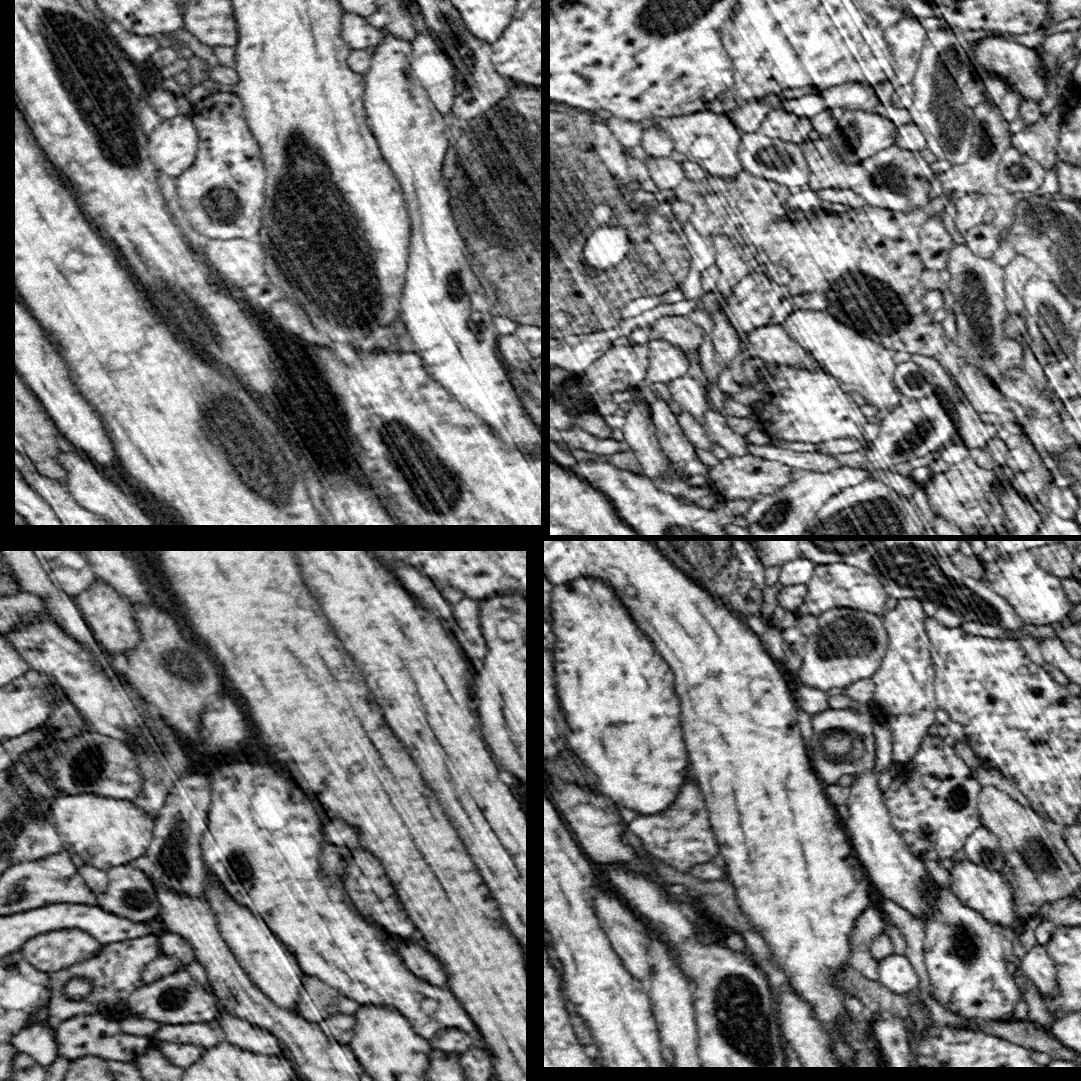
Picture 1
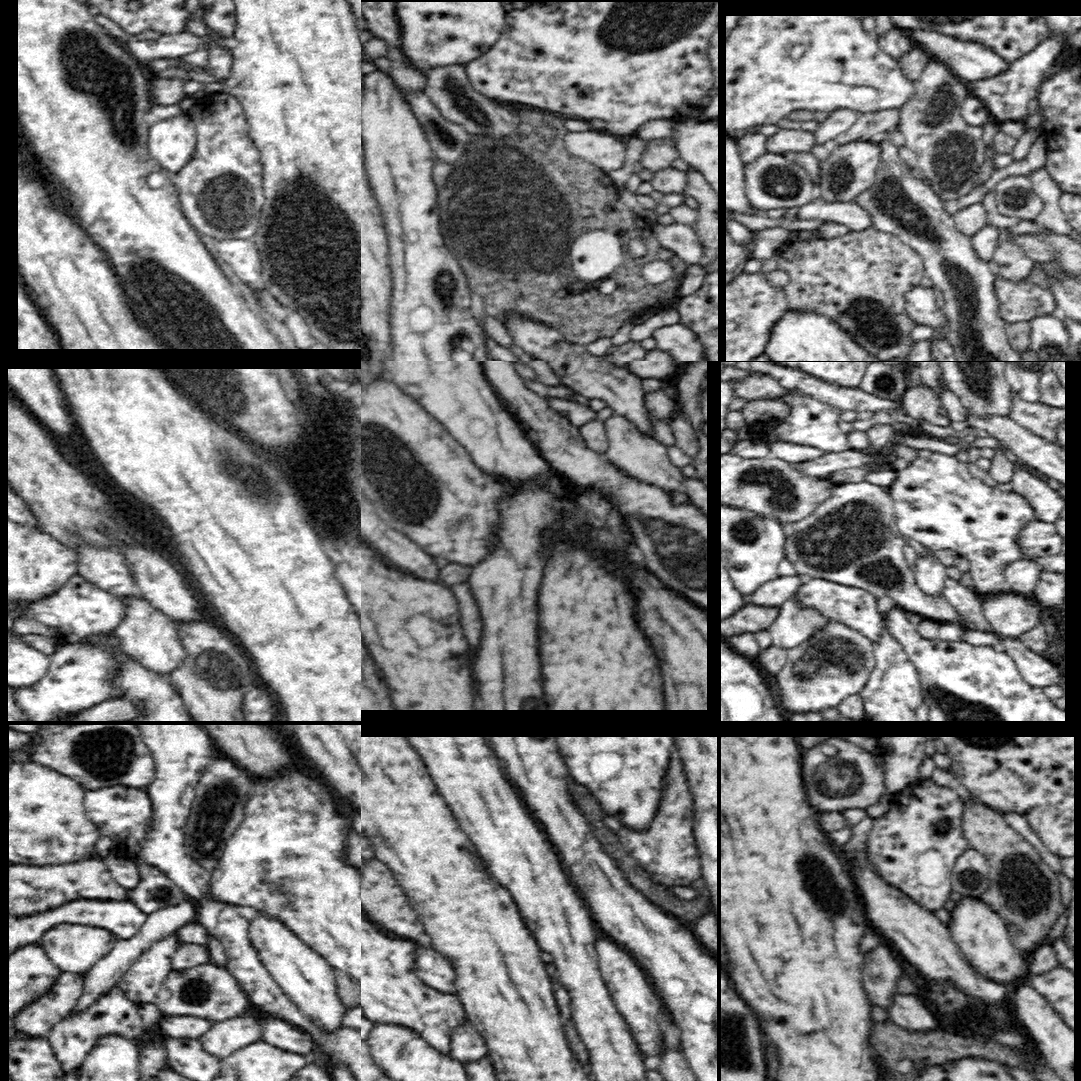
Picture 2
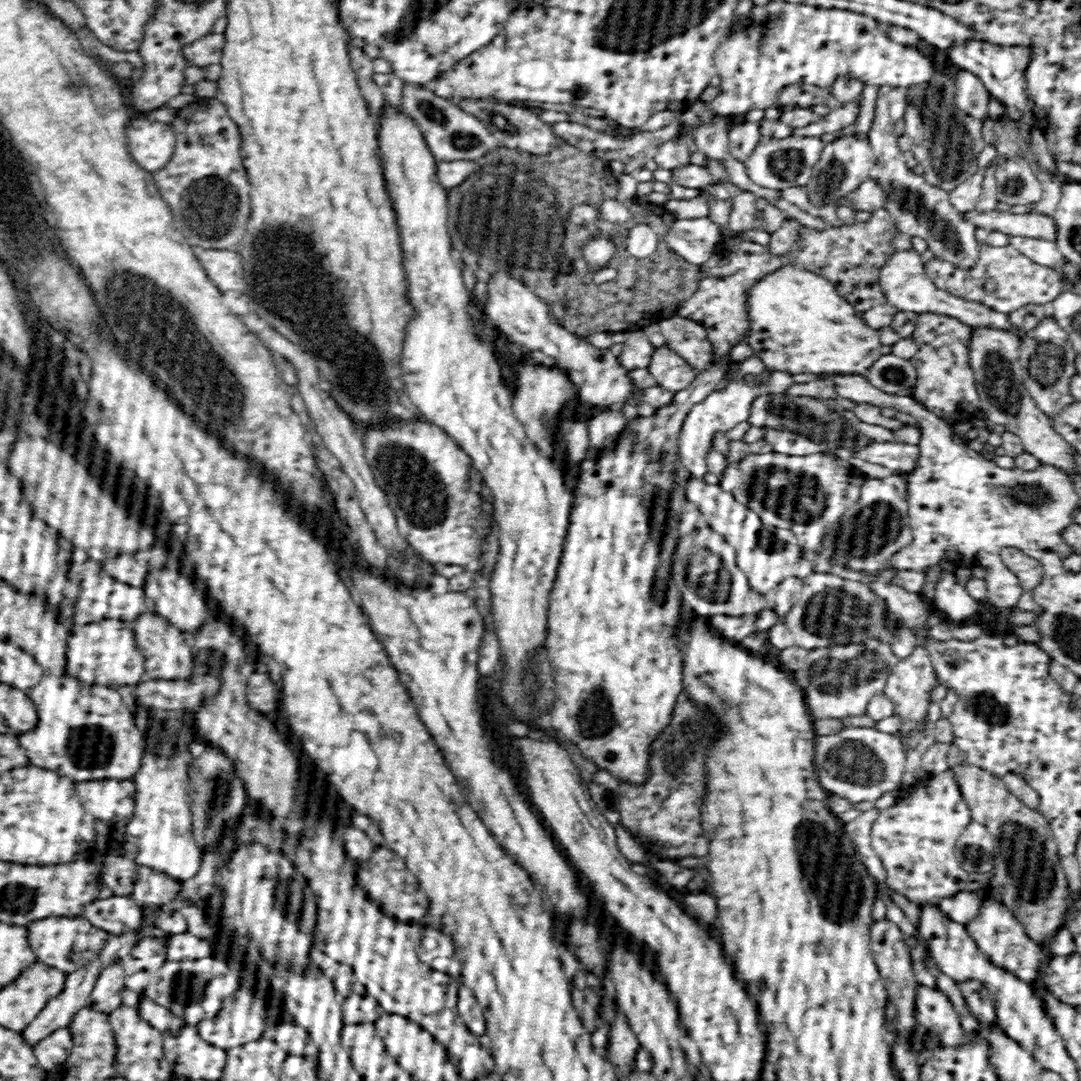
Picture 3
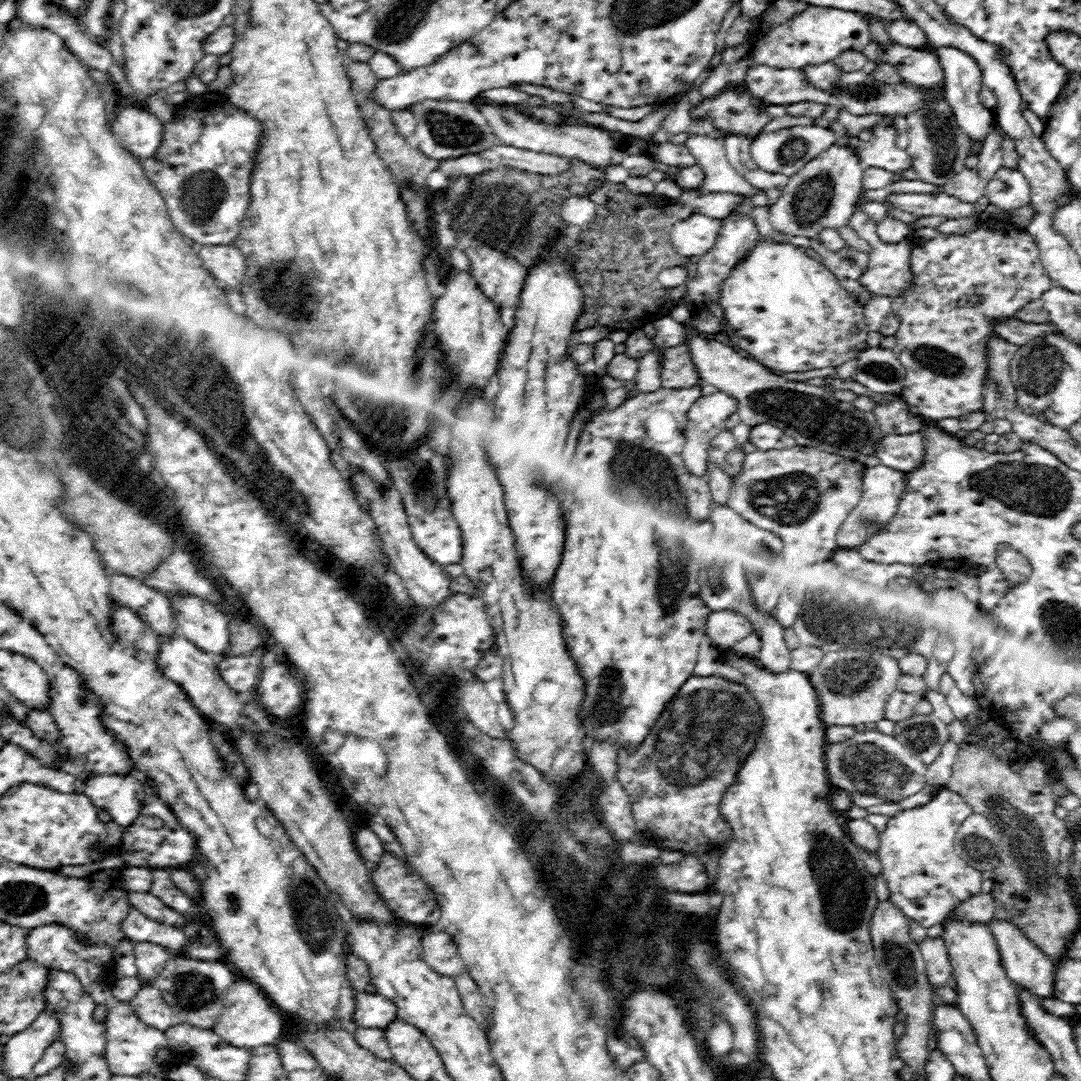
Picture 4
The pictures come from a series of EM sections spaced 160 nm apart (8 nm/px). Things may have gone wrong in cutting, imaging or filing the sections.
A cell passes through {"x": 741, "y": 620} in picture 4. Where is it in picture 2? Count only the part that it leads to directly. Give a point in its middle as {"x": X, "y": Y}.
{"x": 751, "y": 618}

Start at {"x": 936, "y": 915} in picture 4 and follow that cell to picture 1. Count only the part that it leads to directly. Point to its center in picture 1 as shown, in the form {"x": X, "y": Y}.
{"x": 934, "y": 824}

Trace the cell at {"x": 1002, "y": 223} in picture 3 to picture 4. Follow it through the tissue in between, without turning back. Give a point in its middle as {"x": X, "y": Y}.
{"x": 943, "y": 204}

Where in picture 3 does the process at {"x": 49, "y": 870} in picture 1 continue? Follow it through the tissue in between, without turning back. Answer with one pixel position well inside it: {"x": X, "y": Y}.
{"x": 19, "y": 895}

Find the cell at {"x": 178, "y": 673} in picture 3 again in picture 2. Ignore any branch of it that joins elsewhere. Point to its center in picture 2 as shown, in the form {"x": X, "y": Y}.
{"x": 146, "y": 634}

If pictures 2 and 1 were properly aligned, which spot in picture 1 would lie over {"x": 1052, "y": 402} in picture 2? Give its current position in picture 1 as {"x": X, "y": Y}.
{"x": 1078, "y": 395}

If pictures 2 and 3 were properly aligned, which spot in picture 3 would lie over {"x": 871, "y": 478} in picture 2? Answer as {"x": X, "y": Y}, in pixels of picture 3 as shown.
{"x": 888, "y": 477}

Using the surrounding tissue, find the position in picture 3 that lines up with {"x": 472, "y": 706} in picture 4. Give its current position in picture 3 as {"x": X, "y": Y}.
{"x": 466, "y": 703}

